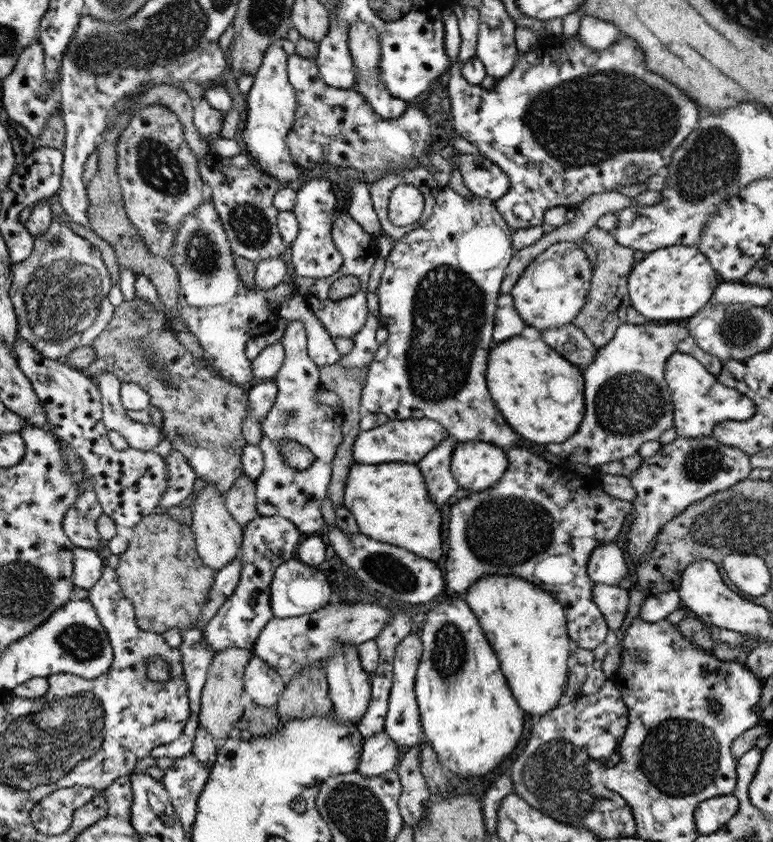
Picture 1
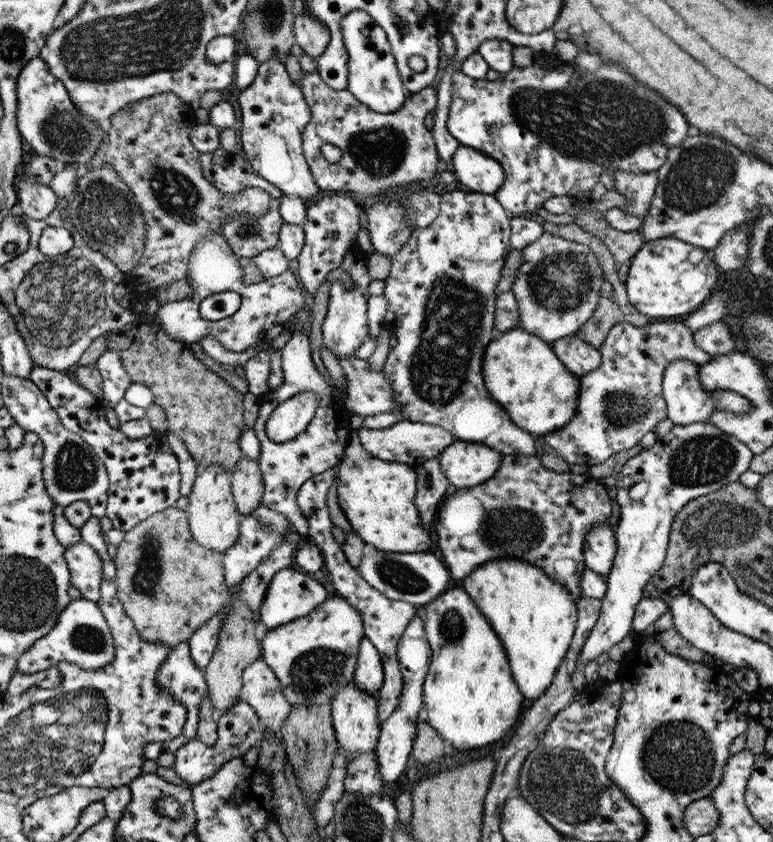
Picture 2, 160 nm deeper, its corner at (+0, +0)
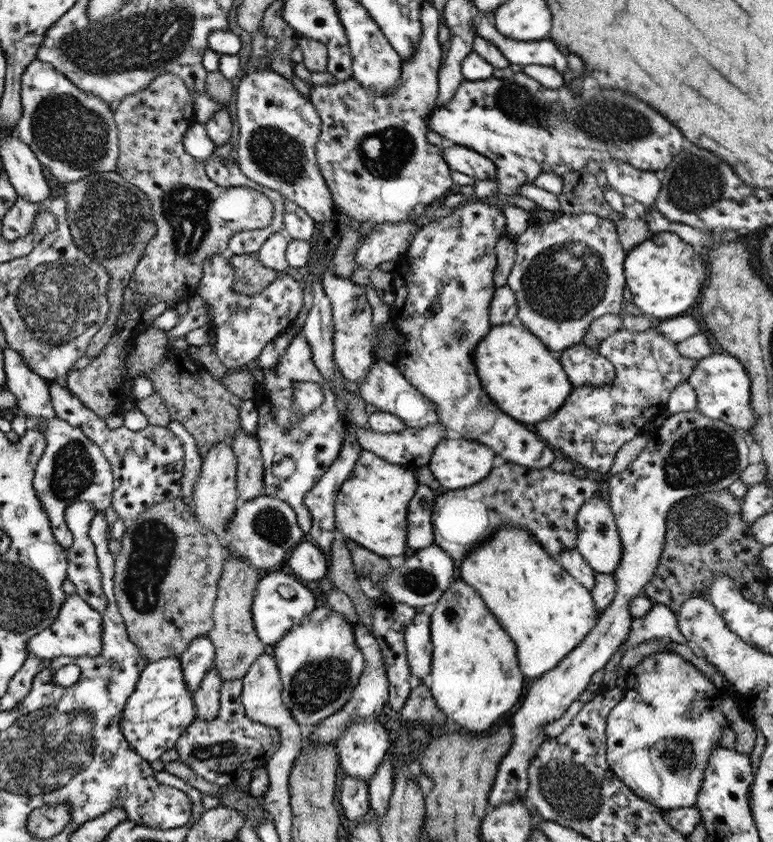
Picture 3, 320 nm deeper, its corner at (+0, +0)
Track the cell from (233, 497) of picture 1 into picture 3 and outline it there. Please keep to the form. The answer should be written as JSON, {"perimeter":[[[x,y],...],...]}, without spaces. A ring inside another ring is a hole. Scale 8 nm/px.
{"perimeter":[[[242,426],[235,434],[232,448],[239,460],[237,469],[238,505],[265,494],[263,475],[266,473],[265,460],[259,438],[251,435]]]}

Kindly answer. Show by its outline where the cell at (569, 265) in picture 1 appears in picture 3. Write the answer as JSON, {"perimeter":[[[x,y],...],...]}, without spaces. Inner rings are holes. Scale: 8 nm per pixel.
{"perimeter":[[[558,212],[552,222],[532,223],[525,228],[516,238],[515,250],[515,264],[508,275],[507,285],[514,291],[518,305],[517,323],[524,325],[555,355],[583,342],[593,320],[605,314],[618,314],[622,318],[626,315],[621,302],[625,286],[623,266],[627,252],[610,219],[592,213],[569,215]]]}

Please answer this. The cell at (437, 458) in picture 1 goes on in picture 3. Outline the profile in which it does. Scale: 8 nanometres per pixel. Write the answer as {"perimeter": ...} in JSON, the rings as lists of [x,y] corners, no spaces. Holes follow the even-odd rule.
{"perimeter":[[[418,486],[410,508],[408,508],[408,544],[406,554],[434,545],[432,526],[432,506],[434,492],[428,486]]]}

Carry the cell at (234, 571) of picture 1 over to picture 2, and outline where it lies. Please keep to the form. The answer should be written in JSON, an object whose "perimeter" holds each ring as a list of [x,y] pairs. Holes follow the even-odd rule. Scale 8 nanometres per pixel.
{"perimeter":[[[261,502],[250,514],[242,516],[239,524],[239,538],[236,542],[222,554],[222,563],[225,568],[225,580],[228,587],[239,584],[246,578],[263,560],[271,555],[285,541],[285,534],[297,528],[281,512],[272,510],[264,506]]]}

